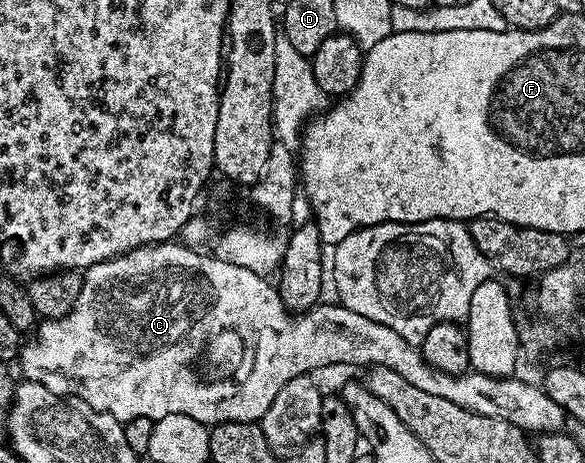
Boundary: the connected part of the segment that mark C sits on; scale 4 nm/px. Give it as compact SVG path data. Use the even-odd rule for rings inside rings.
M170 240L159 242L152 246L140 246L131 252L120 254L118 258L108 258L99 264L90 266L88 270L84 271L81 291L70 314L65 314L62 318L51 318L42 321L32 335L34 338L30 342L28 339L20 347L19 363L21 362L21 370L25 373L22 375L28 381L43 384L43 388L47 388L56 394L81 398L87 404L91 404L91 408L105 410L111 416L119 419L122 424L139 416L147 416L156 420L163 416L171 416L172 414L186 414L212 428L218 422L260 423L261 418L271 407L271 402L278 395L279 390L292 377L308 375L310 372L316 372L315 370L325 370L328 366L337 366L342 362L345 366L365 366L364 368L382 366L383 368L391 368L395 372L399 372L399 376L403 376L403 380L408 380L411 384L415 384L415 388L421 389L422 392L427 392L431 396L440 396L442 400L451 400L451 404L459 404L459 408L467 408L469 412L479 412L481 416L491 416L495 420L507 420L507 424L515 424L520 430L524 430L533 436L555 434L566 429L565 422L567 423L567 415L565 409L559 404L555 404L555 400L551 400L551 396L547 396L544 389L538 383L536 386L533 382L524 382L523 379L517 378L518 376L496 378L495 376L487 376L486 374L476 372L468 374L439 372L439 368L431 368L431 364L427 364L427 360L421 355L420 349L414 343L403 340L403 336L399 336L399 332L394 332L392 328L387 328L387 324L379 324L375 320L367 320L367 316L359 316L359 312L351 312L351 308L340 304L334 304L334 306L318 304L312 310L302 313L300 316L294 316L283 304L280 289L274 283L272 286L272 281L268 277L256 275L255 272L249 272L245 268L239 268L236 264L214 258L208 253L205 253L206 255L200 253L203 253L200 249L184 245L177 240ZM227 354L235 354L235 360L233 360L233 364L229 364L229 368L243 382L243 394L239 392L237 386L231 386L231 384L217 386L217 374L223 378L223 366L219 364L219 360L225 358L225 362L227 362Z

